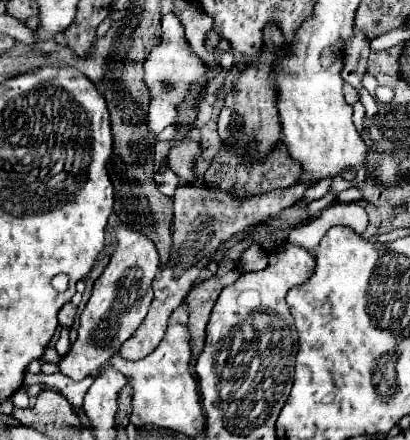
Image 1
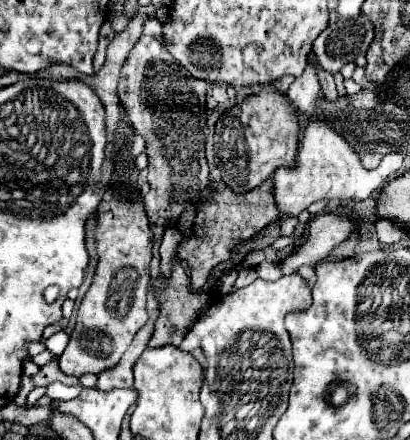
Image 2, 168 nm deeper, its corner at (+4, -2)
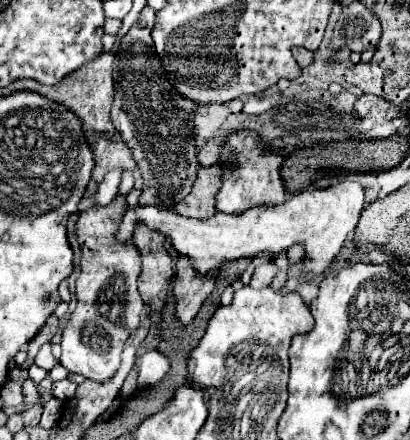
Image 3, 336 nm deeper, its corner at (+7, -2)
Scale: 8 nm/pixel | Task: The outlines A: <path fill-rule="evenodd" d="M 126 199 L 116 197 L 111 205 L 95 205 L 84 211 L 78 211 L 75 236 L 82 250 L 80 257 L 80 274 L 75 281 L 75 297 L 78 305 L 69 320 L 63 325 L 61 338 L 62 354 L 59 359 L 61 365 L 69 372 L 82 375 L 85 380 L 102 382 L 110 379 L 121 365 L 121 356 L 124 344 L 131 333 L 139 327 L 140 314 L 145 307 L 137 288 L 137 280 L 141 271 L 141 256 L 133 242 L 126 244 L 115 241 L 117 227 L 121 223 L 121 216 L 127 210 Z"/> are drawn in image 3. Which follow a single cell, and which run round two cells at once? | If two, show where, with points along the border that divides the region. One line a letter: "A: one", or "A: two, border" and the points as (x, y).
A: one

